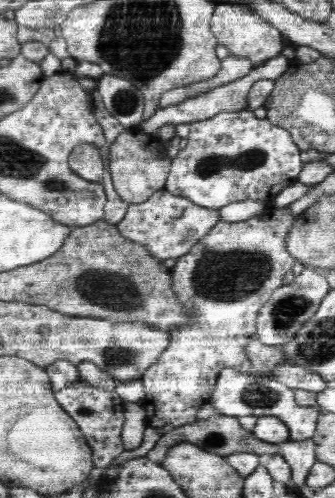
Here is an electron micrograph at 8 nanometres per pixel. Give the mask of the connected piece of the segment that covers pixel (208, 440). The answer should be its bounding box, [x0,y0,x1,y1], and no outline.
[146,414,279,467]

